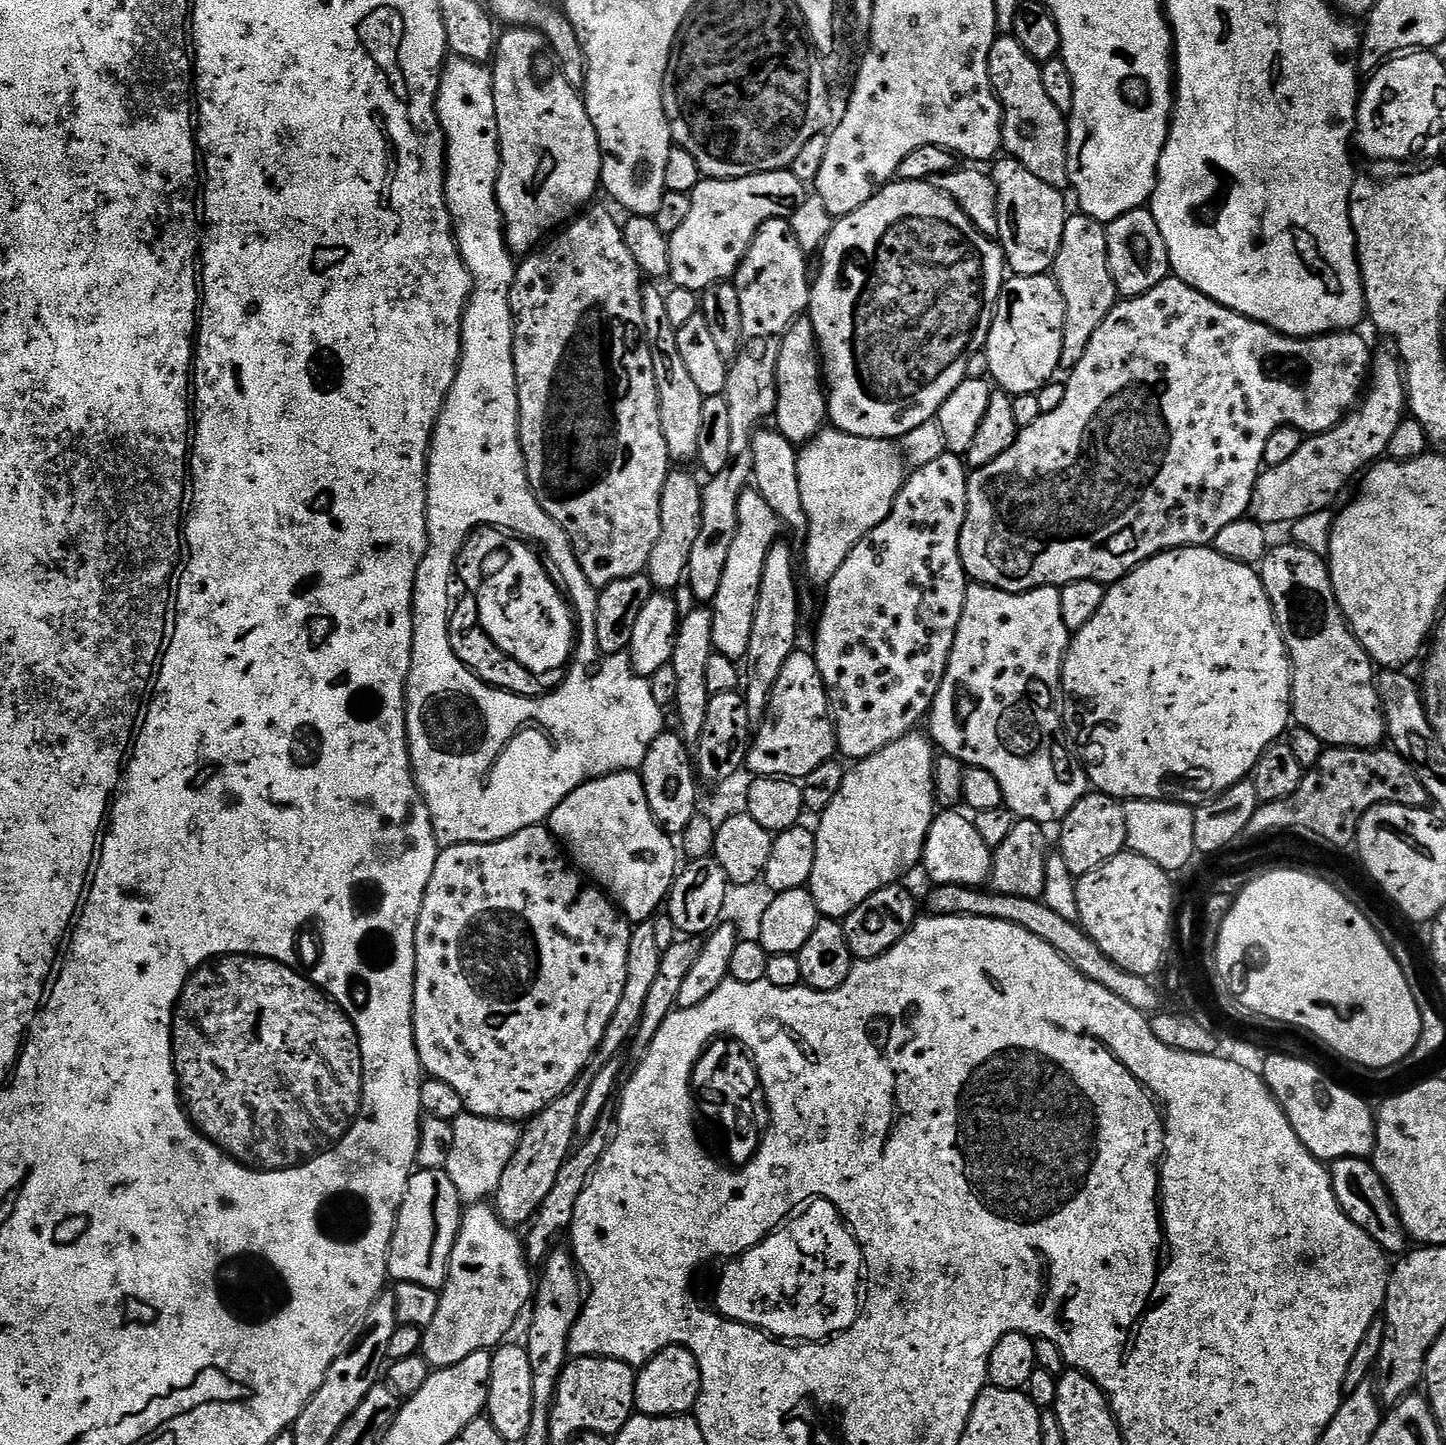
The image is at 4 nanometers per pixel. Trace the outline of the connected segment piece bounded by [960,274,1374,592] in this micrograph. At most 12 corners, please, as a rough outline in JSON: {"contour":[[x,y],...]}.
{"contour":[[1174,274],[968,478],[1003,592],[1114,584],[1249,515],[1270,434],[1361,403],[1359,331]]}

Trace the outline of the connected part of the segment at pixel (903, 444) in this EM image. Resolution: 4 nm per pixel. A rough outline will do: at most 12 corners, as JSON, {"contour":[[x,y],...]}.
{"contour":[[935,419],[898,443],[828,426],[799,449],[808,576],[826,586],[890,514]]}

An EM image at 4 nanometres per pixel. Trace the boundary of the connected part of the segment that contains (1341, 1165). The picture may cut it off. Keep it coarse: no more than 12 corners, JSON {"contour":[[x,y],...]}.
{"contour":[[1371,1159],[1331,1161],[1336,1201],[1385,1253],[1406,1241]]}

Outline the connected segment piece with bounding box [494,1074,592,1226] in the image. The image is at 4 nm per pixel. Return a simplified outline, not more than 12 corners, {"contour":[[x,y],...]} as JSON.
{"contour":[[591,1075],[523,1125],[494,1193],[527,1225],[577,1143]]}

